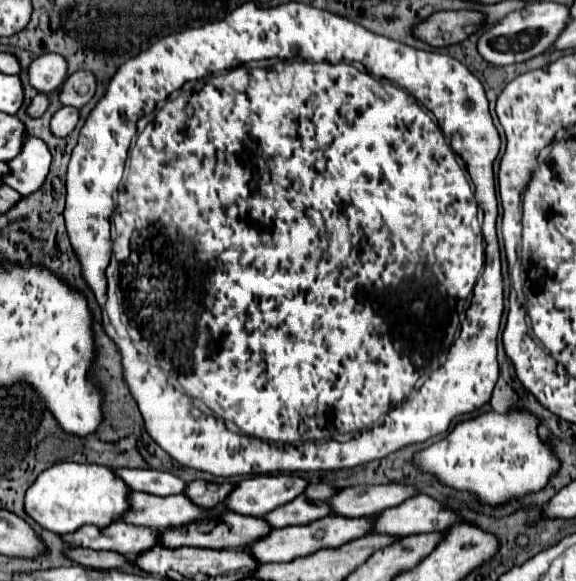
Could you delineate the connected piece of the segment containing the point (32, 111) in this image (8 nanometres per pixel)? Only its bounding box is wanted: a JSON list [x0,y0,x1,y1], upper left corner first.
[27,94,47,118]

